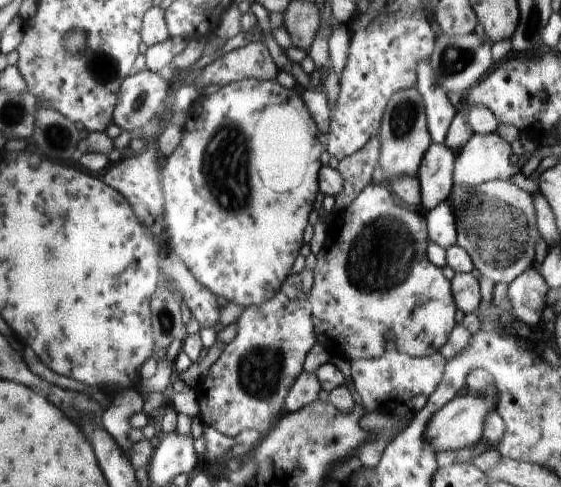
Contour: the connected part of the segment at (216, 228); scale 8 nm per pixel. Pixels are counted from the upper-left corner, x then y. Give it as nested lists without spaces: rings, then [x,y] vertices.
[[[246,79],[232,85],[226,85],[222,89],[210,91],[206,97],[198,97],[196,103],[186,113],[188,121],[184,127],[184,139],[180,147],[166,159],[162,167],[162,185],[164,185],[164,231],[166,239],[170,243],[170,249],[188,265],[192,275],[208,287],[220,301],[234,303],[238,307],[258,307],[284,287],[284,281],[290,277],[290,269],[300,257],[300,247],[304,245],[304,229],[308,223],[314,221],[314,201],[320,191],[320,169],[324,169],[322,153],[326,151],[324,133],[320,131],[320,125],[312,119],[312,113],[308,111],[308,105],[304,103],[302,95],[296,93],[296,89],[284,89],[278,81],[260,81],[260,79]]]

